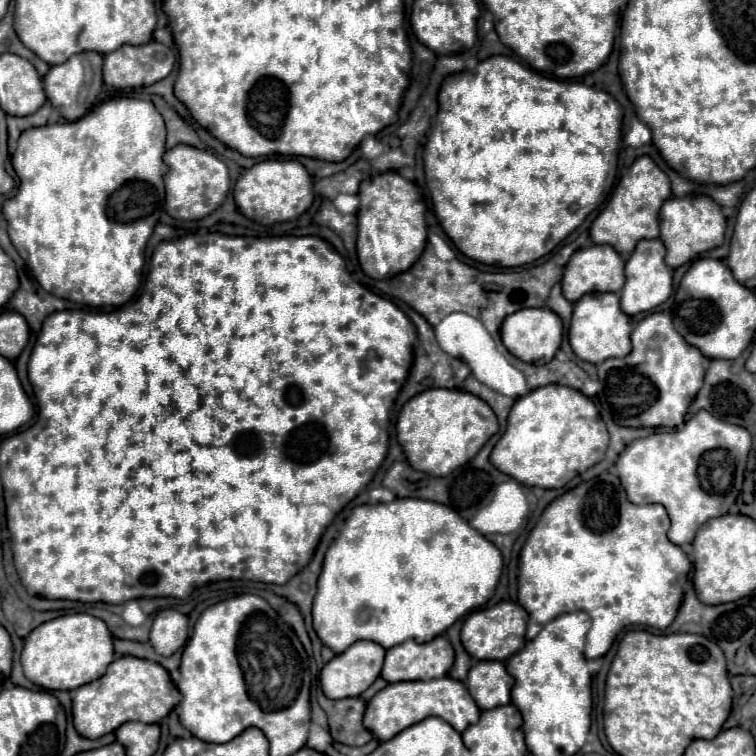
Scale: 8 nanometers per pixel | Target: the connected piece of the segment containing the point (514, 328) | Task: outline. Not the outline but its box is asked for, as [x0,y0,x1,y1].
[502,307,562,365]

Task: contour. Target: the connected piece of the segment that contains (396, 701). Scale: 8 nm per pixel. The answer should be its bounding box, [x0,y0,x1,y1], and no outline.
[364,677,480,741]

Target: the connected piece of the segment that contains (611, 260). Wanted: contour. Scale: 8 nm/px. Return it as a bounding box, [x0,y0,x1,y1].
[562,245,624,303]

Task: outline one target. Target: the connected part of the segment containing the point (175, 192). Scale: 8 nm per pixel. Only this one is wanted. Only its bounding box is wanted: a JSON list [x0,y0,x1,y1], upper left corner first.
[164,145,230,221]

